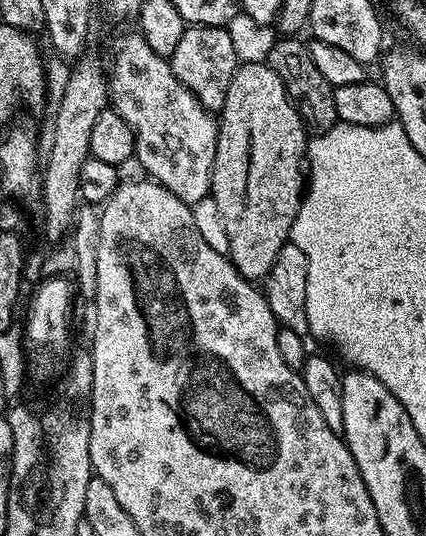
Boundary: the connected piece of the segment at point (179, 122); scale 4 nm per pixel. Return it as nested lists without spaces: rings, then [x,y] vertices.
[[[131,30],[114,40],[114,57],[108,64],[108,100],[114,111],[128,122],[128,126],[134,132],[134,156],[142,163],[142,168],[149,179],[158,184],[163,184],[176,198],[180,198],[185,204],[198,206],[210,195],[210,183],[212,182],[212,170],[216,158],[216,146],[218,145],[218,125],[215,113],[207,112],[201,104],[176,78],[169,59],[158,56],[148,42],[144,42],[141,32]]]

